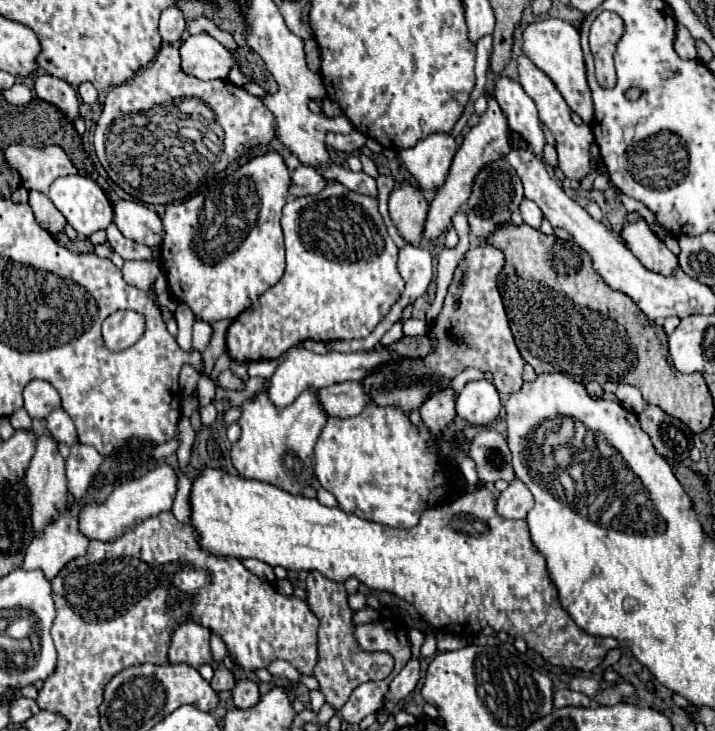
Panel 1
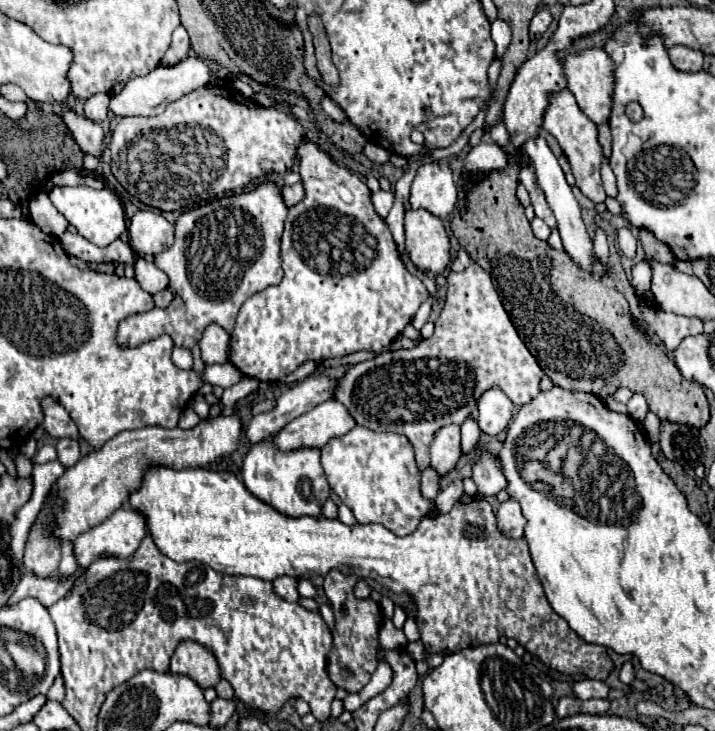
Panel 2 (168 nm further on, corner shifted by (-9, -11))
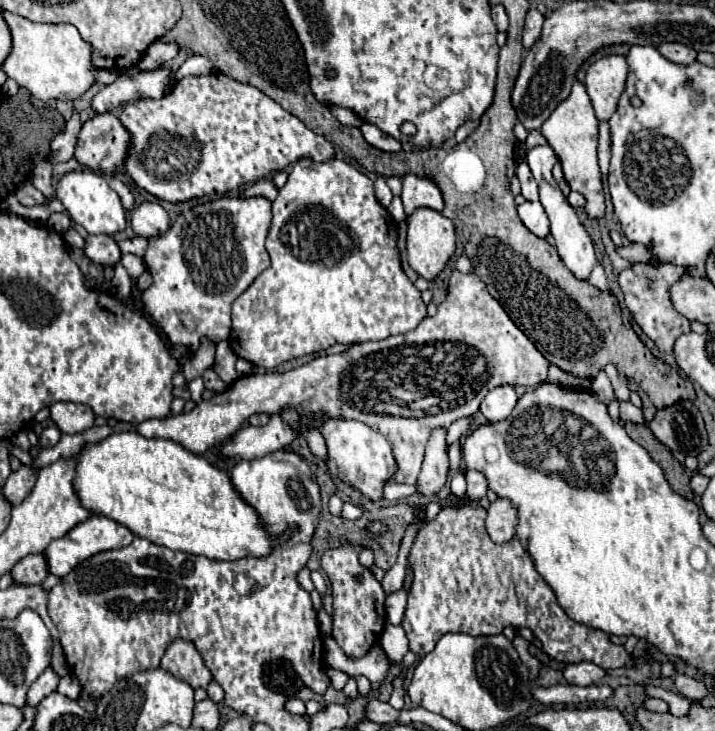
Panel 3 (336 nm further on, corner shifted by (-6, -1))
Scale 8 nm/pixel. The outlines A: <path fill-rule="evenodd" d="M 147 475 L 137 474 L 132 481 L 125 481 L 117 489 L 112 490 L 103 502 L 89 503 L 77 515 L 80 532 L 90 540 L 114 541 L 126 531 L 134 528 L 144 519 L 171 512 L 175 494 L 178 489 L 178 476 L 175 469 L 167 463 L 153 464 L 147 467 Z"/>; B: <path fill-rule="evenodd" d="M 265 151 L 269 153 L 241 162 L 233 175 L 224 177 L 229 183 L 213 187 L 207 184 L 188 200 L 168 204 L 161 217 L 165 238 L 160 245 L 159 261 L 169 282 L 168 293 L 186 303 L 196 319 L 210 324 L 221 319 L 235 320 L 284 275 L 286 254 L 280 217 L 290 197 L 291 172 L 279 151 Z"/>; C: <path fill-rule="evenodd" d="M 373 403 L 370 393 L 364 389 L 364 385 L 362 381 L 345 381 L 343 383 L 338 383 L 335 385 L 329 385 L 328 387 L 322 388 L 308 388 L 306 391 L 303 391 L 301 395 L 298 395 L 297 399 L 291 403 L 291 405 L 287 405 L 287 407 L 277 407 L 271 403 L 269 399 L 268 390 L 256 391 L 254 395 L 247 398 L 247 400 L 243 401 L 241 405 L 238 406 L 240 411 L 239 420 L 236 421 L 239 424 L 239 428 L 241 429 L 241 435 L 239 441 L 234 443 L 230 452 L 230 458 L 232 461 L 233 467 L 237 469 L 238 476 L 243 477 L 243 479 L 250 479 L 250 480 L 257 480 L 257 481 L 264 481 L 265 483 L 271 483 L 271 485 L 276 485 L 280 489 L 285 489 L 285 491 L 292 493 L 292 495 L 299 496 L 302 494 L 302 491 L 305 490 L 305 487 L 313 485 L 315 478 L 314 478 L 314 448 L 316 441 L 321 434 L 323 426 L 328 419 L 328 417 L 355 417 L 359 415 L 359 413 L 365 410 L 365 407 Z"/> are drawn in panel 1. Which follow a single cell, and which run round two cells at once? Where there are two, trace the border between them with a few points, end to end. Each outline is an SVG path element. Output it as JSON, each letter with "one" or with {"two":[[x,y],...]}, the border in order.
{"A":"one","B":"one","C":{"two":[[318,388],[318,400],[324,410],[330,415]]}}

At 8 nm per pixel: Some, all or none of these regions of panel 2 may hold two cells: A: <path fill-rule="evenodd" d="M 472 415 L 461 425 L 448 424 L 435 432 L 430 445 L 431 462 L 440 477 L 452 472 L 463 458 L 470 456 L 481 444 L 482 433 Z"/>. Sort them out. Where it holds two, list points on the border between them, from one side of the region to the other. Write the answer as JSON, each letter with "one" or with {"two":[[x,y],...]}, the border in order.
{"A":{"two":[[460,425],[460,454],[462,458]]}}

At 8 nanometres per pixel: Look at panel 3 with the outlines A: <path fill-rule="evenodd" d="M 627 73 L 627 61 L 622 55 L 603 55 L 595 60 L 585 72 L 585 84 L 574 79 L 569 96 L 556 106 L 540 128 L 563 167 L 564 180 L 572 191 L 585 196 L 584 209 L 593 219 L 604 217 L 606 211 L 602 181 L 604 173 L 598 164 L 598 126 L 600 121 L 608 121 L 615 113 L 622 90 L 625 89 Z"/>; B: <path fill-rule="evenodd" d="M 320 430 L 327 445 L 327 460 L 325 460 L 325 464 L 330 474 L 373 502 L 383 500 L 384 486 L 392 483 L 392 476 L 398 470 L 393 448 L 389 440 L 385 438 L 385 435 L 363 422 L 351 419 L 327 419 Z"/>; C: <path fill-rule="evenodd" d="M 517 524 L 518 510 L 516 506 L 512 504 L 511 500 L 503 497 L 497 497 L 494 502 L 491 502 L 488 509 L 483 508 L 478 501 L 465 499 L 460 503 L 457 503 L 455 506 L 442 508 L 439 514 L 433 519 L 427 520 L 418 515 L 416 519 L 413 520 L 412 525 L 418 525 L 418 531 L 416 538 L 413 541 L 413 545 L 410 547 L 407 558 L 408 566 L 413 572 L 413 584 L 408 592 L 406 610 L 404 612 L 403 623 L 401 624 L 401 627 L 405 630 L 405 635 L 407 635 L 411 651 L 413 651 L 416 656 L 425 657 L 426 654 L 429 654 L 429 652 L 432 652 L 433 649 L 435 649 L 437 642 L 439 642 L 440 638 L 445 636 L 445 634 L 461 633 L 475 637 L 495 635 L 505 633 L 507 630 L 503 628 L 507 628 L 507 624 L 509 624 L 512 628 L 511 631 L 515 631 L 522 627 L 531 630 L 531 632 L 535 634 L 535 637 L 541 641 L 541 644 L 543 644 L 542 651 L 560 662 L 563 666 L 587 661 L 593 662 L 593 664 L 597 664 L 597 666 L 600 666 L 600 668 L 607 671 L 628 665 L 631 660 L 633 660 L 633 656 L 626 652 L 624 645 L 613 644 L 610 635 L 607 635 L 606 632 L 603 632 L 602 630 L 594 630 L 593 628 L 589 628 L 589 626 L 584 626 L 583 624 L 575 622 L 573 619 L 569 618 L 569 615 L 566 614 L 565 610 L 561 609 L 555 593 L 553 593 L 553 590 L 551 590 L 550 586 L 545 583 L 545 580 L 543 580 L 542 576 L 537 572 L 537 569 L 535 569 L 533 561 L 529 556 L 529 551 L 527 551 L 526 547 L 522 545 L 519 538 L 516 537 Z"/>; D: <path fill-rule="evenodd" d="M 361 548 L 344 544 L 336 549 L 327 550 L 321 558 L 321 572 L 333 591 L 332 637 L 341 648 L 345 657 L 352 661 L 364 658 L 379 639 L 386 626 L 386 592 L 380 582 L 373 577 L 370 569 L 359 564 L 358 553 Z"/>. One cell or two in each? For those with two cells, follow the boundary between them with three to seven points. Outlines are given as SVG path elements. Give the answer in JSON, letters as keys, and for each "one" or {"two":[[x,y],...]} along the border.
{"A":{"two":[[584,84],[594,115],[599,121]]},"B":"one","C":{"two":[[487,509],[485,517],[486,533],[497,543],[502,543],[515,537]]},"D":"one"}

